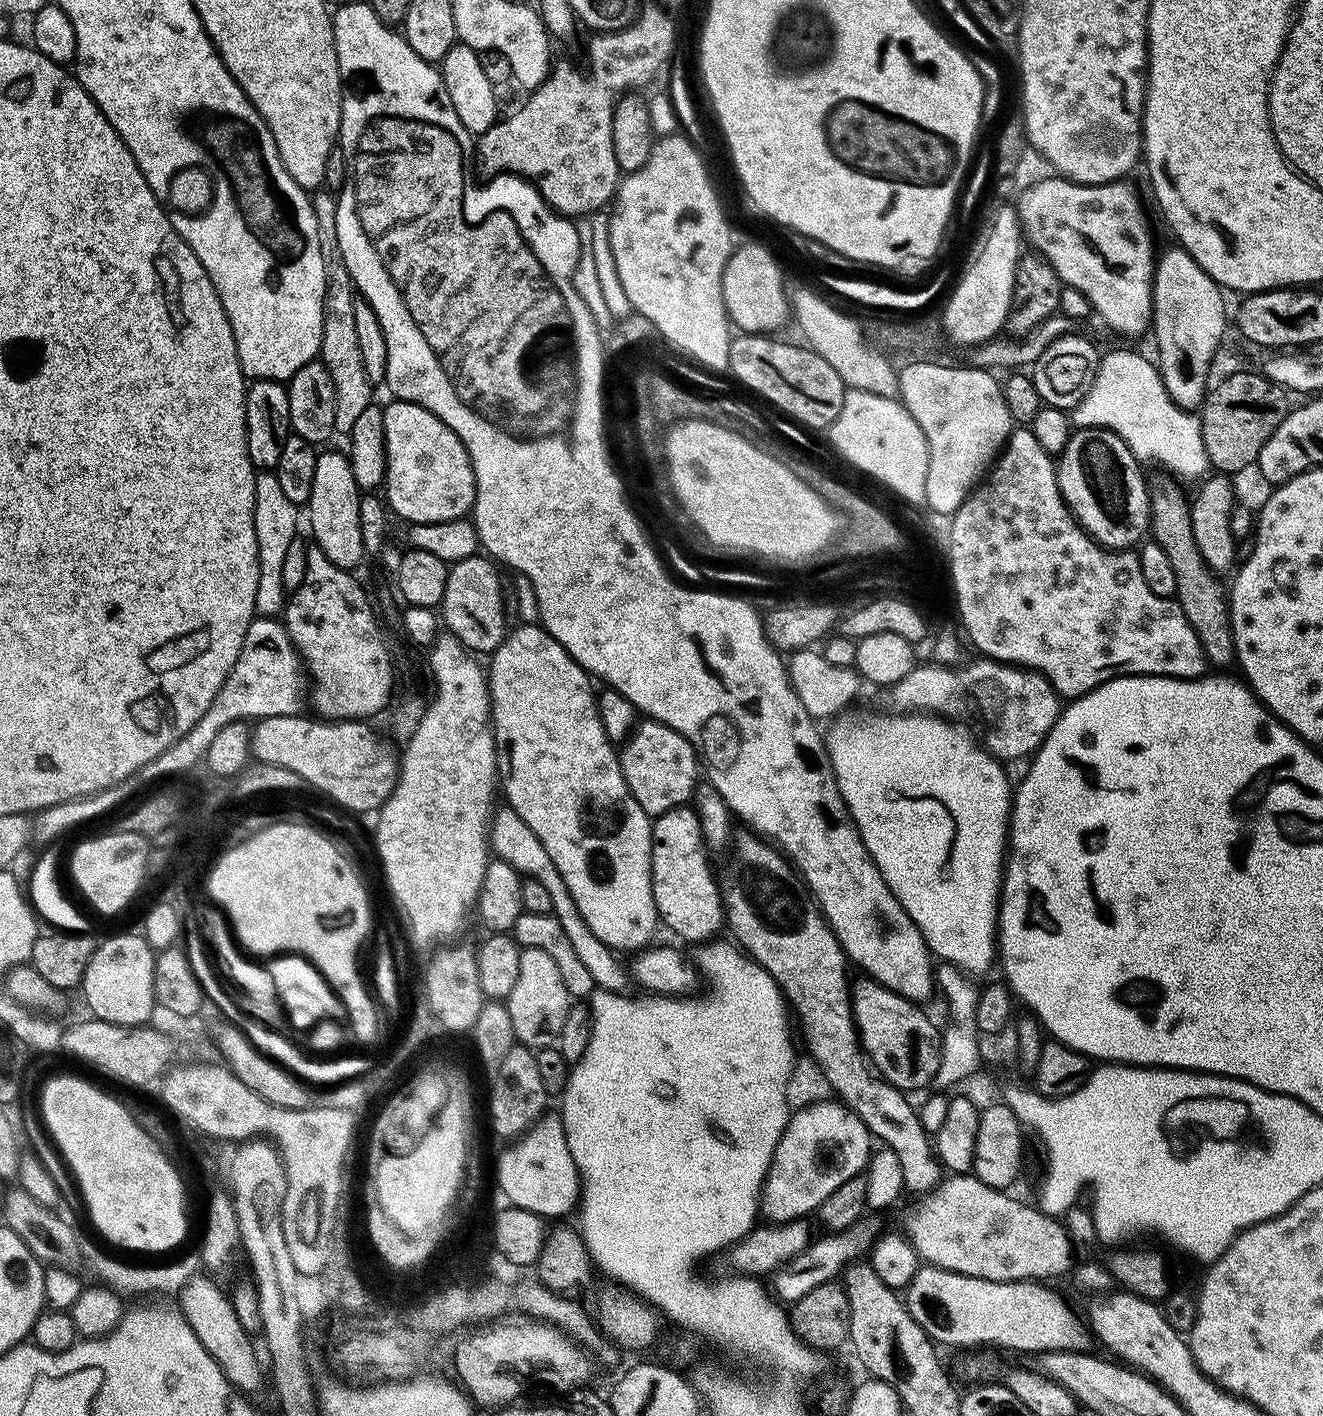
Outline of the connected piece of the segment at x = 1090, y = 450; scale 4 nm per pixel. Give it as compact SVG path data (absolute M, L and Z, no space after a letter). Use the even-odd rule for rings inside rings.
M1077 427L1068 445L1059 453L1056 464L1056 481L1068 509L1080 527L1105 550L1128 550L1145 539L1152 522L1152 498L1149 481L1144 481L1144 469L1126 442L1106 428Z

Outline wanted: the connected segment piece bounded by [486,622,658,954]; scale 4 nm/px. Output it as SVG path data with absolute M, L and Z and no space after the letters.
M524 622L519 626L521 628L513 627L505 635L503 642L490 656L490 660L496 664L487 665L486 668L488 693L492 699L492 732L496 736L496 766L503 799L504 796L508 799L505 800L507 807L513 808L518 818L522 818L522 822L526 822L526 826L530 826L530 830L538 834L542 846L546 846L546 854L550 854L558 874L562 874L562 882L566 882L566 890L570 890L570 898L574 898L574 906L578 906L578 914L582 914L586 926L594 932L594 938L601 940L617 954L635 954L653 943L652 935L656 932L656 924L658 928L652 889L652 820L642 810L642 806L634 802L622 778L617 749L612 741L606 738L606 730L602 730L602 722L596 709L597 693L588 689L589 673L585 672L583 666L539 623Z

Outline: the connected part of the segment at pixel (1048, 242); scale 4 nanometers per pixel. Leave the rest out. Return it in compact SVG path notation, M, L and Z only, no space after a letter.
M1053 174L1045 181L1037 182L1034 186L1019 193L1020 201L1015 201L1014 207L1020 213L1020 226L1023 235L1033 244L1031 246L1037 253L1048 261L1060 279L1061 285L1073 288L1082 293L1092 303L1095 315L1101 316L1110 327L1124 336L1140 336L1149 331L1152 323L1152 280L1155 278L1155 268L1158 248L1152 245L1152 228L1148 225L1148 216L1144 213L1144 204L1140 196L1128 185L1127 179L1115 180L1109 184L1075 184L1073 180L1066 180L1059 174Z

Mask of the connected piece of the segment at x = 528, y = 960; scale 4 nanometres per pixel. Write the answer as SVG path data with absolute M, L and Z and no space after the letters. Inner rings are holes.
M525 948L519 957L518 978L515 979L506 1005L513 1022L513 1034L525 1048L541 1050L557 1043L562 1034L562 1026L566 1026L566 1018L570 1007L570 997L566 985L562 983L562 973L558 965L542 950Z

